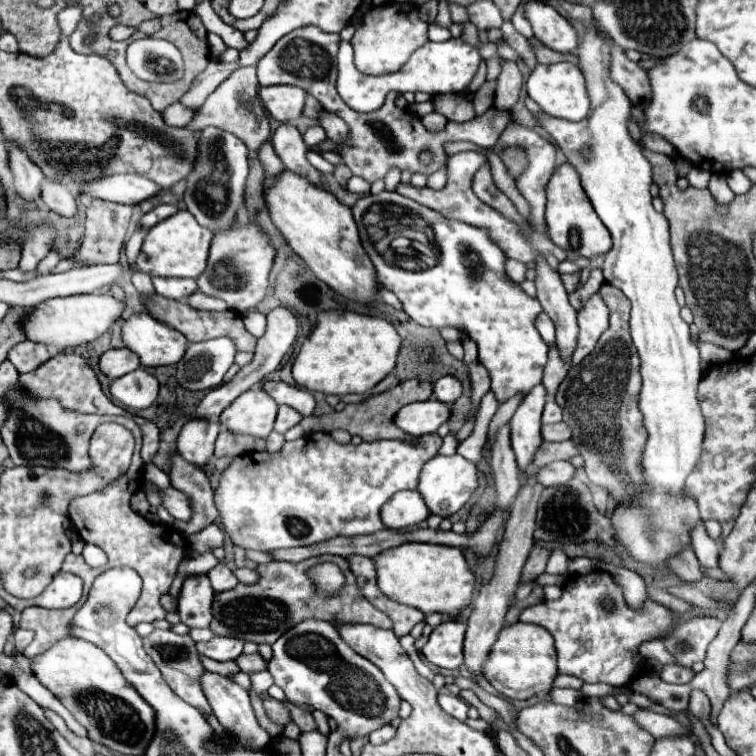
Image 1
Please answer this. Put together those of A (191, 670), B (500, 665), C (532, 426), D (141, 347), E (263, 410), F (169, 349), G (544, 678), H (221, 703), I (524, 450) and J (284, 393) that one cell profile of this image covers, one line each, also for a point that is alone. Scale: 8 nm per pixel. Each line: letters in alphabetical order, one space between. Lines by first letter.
A
B G
C I
D F
E
H
J

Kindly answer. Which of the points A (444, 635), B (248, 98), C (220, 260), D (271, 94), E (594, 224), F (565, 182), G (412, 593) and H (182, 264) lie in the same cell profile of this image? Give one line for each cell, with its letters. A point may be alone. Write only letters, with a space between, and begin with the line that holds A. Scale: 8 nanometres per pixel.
A
B
C
D
E F
G
H

